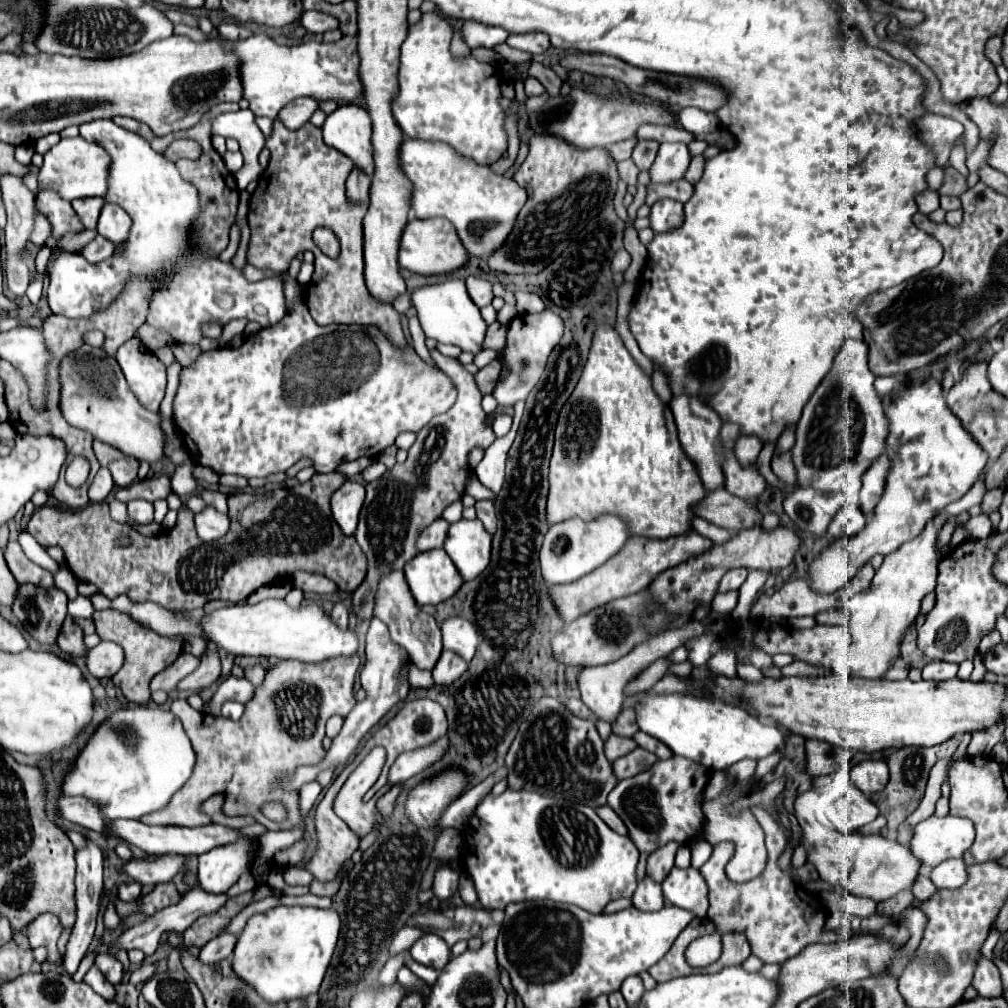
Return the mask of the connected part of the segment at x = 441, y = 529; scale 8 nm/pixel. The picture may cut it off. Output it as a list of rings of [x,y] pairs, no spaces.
[[[443,518],[435,520],[435,524],[427,526],[427,528],[419,534],[417,550],[419,550],[419,552],[427,552],[427,550],[441,548],[441,546],[443,546],[443,540],[445,540],[445,536],[447,536],[447,528],[449,528],[449,524],[447,524]]]

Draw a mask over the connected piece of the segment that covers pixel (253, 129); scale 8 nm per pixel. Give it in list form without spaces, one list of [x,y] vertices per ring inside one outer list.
[[[237,110],[225,112],[213,120],[211,136],[235,138],[241,144],[241,154],[244,157],[243,167],[234,174],[237,188],[245,190],[248,184],[258,180],[263,172],[259,164],[259,152],[265,146],[265,138],[255,124],[255,116],[251,110]]]

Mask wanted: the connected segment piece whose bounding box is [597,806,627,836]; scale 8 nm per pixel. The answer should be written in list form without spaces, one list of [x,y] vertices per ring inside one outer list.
[[[601,806],[601,808],[597,808],[597,814],[603,818],[603,822],[605,822],[611,830],[615,830],[615,832],[621,834],[621,836],[627,836],[627,828],[625,828],[625,824],[621,822],[621,818],[619,818],[609,806]]]

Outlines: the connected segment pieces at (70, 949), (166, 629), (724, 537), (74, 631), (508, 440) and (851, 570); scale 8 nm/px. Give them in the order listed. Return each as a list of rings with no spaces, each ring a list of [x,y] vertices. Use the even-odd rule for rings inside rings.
[[[87,840],[87,844],[75,852],[75,858],[77,858],[77,878],[75,878],[77,922],[73,926],[73,934],[67,942],[67,948],[65,948],[65,954],[63,954],[63,964],[61,964],[63,970],[69,976],[73,976],[77,972],[79,962],[83,960],[83,956],[89,950],[89,944],[93,940],[95,926],[97,926],[97,914],[99,914],[99,896],[101,896],[101,890],[103,890],[103,852],[101,852],[101,848],[93,840]]]
[[[100,592],[93,594],[90,600],[95,610],[115,608],[127,612],[133,620],[149,625],[161,636],[171,637],[177,634],[204,636],[199,624],[205,614],[204,608],[174,614],[152,602],[133,602],[125,594],[111,601]]]
[[[694,517],[692,527],[703,536],[709,538],[715,545],[725,543],[732,536],[728,530],[717,527],[699,517]]]
[[[67,616],[61,626],[61,632],[57,636],[57,646],[63,652],[77,656],[77,658],[83,658],[87,654],[87,648],[83,644],[83,630],[79,628],[79,624],[71,616]]]
[[[511,426],[509,434],[503,438],[497,438],[495,444],[491,444],[491,448],[485,450],[483,460],[477,464],[475,474],[479,478],[479,482],[489,488],[493,494],[499,494],[503,480],[505,480],[505,467],[508,458],[509,448],[513,444],[517,428]]]
[[[907,376],[875,378],[875,390],[881,398],[897,394],[891,404],[884,406],[889,418],[887,456],[891,458],[891,472],[875,516],[865,528],[857,536],[833,542],[809,566],[809,582],[817,592],[835,592],[843,588],[871,556],[887,556],[901,544],[917,538],[927,522],[971,490],[989,464],[987,452],[947,408],[941,384],[935,382],[935,378],[919,386],[907,386],[907,382]]]

